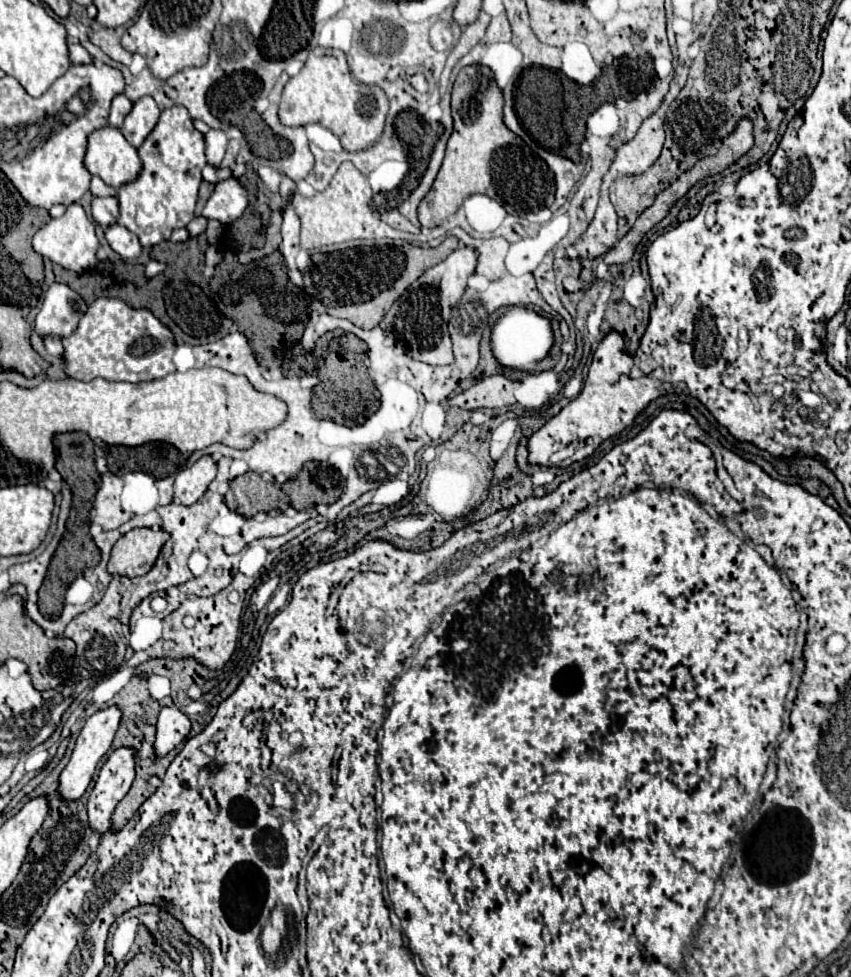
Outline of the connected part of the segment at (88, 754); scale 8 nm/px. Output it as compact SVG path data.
M109 706L105 710L99 710L95 712L93 716L87 718L77 742L75 742L75 748L73 748L73 754L71 754L71 760L69 764L63 768L61 772L61 778L59 778L59 792L65 800L77 800L85 794L93 774L95 774L95 768L97 768L97 762L107 754L107 750L111 748L111 742L113 742L113 736L117 732L117 726L121 722L121 710L117 706Z

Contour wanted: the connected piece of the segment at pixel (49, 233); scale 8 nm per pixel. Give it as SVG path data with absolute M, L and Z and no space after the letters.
M71 204L67 206L67 212L61 218L53 218L43 228L37 230L37 234L33 236L33 248L43 258L49 258L51 262L67 270L85 272L97 264L95 252L99 248L99 240L95 236L95 226L85 216L85 210L79 204Z

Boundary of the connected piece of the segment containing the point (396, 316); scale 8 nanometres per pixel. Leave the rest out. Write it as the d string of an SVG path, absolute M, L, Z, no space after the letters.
M457 248L455 252L449 254L449 258L445 258L445 262L439 262L439 264L431 266L429 270L425 270L421 274L421 278L417 278L405 290L405 294L389 308L389 312L383 316L379 326L387 334L395 336L397 342L403 344L409 358L425 362L425 364L451 364L453 362L453 348L451 348L451 338L449 338L449 332L447 332L447 322L449 322L449 316L451 316L451 308L457 304L457 300L461 298L461 294L467 288L467 278L469 278L469 274L473 274L475 264L477 264L477 256L471 248Z

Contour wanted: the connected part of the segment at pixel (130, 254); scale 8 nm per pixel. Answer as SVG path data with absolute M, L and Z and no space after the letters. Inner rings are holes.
M111 224L105 228L105 238L109 246L123 258L137 258L141 254L139 238L121 224Z

